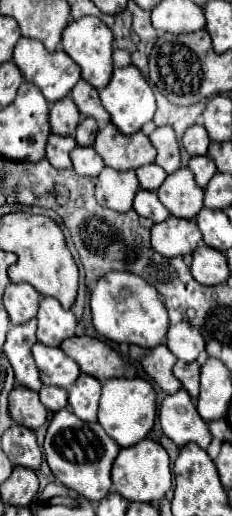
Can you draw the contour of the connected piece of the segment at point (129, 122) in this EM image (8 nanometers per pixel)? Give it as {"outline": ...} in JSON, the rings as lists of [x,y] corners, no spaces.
{"outline":[[[134,65],[114,69],[110,83],[100,91],[100,99],[104,109],[110,113],[112,123],[124,135],[140,131],[156,111],[154,93]]]}

